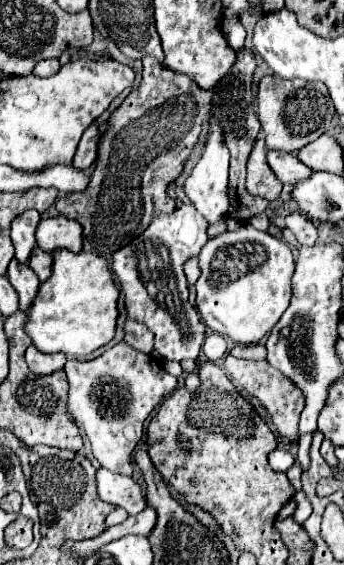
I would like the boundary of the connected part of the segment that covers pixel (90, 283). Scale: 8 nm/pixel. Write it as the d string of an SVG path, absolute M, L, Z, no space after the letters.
M55 250L53 252L53 274L47 282L41 284L39 294L35 298L35 304L31 306L29 312L29 322L27 322L27 334L31 336L33 344L41 352L63 352L67 356L87 356L95 352L97 348L109 344L115 336L115 326L117 326L117 300L119 300L119 288L113 282L113 274L107 266L107 260L93 254L93 252L79 252L73 254L69 250Z

